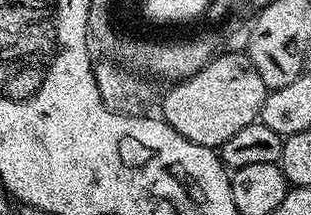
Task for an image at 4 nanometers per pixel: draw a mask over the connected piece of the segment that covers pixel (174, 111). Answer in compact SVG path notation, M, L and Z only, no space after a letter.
M245 52L218 53L202 70L170 86L173 87L161 102L160 117L187 140L214 148L220 148L235 132L260 119L267 93L255 64Z

